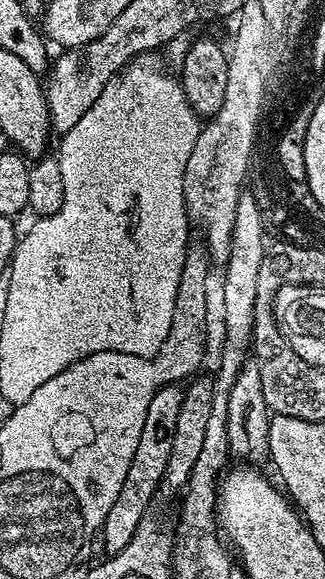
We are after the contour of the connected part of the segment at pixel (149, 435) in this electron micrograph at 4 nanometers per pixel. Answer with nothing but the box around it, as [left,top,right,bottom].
[102,383,184,555]

